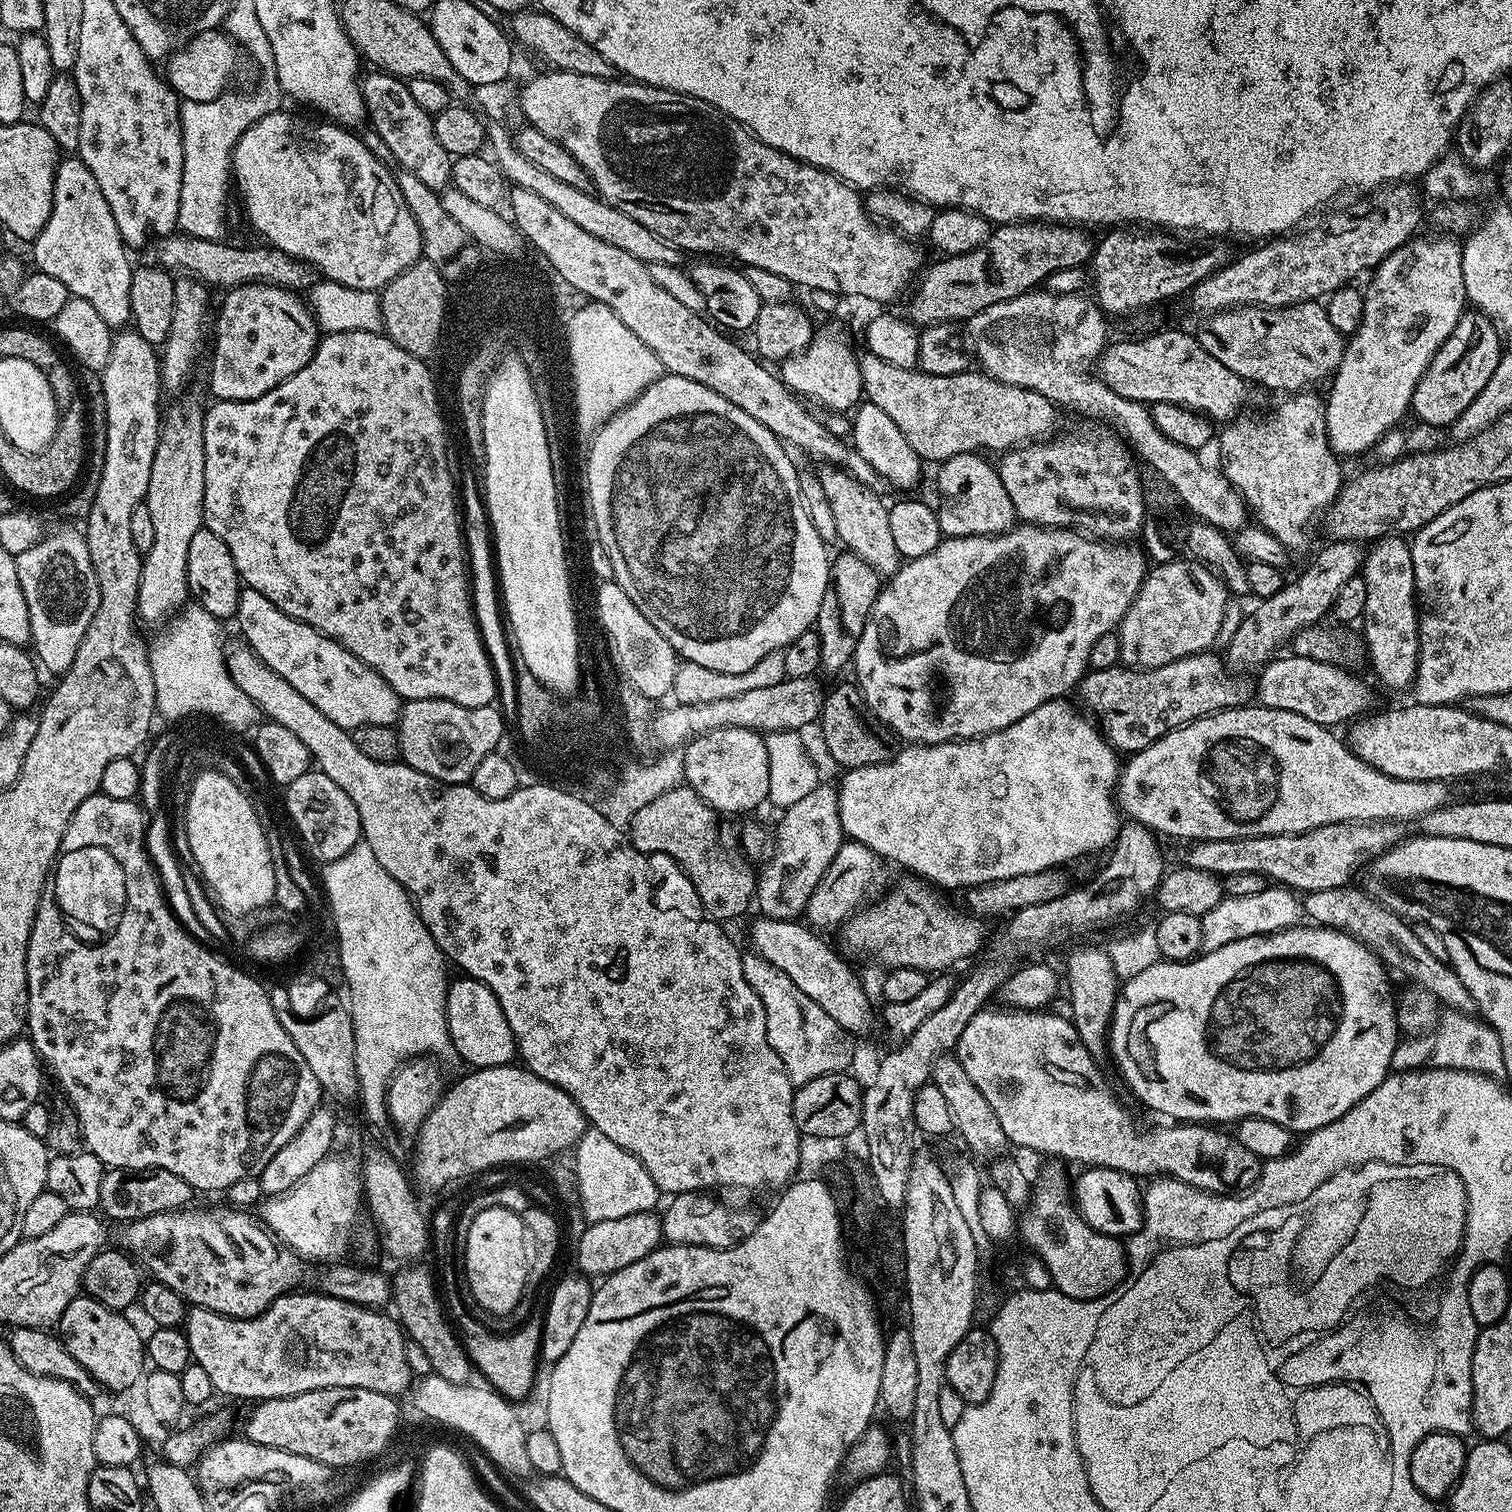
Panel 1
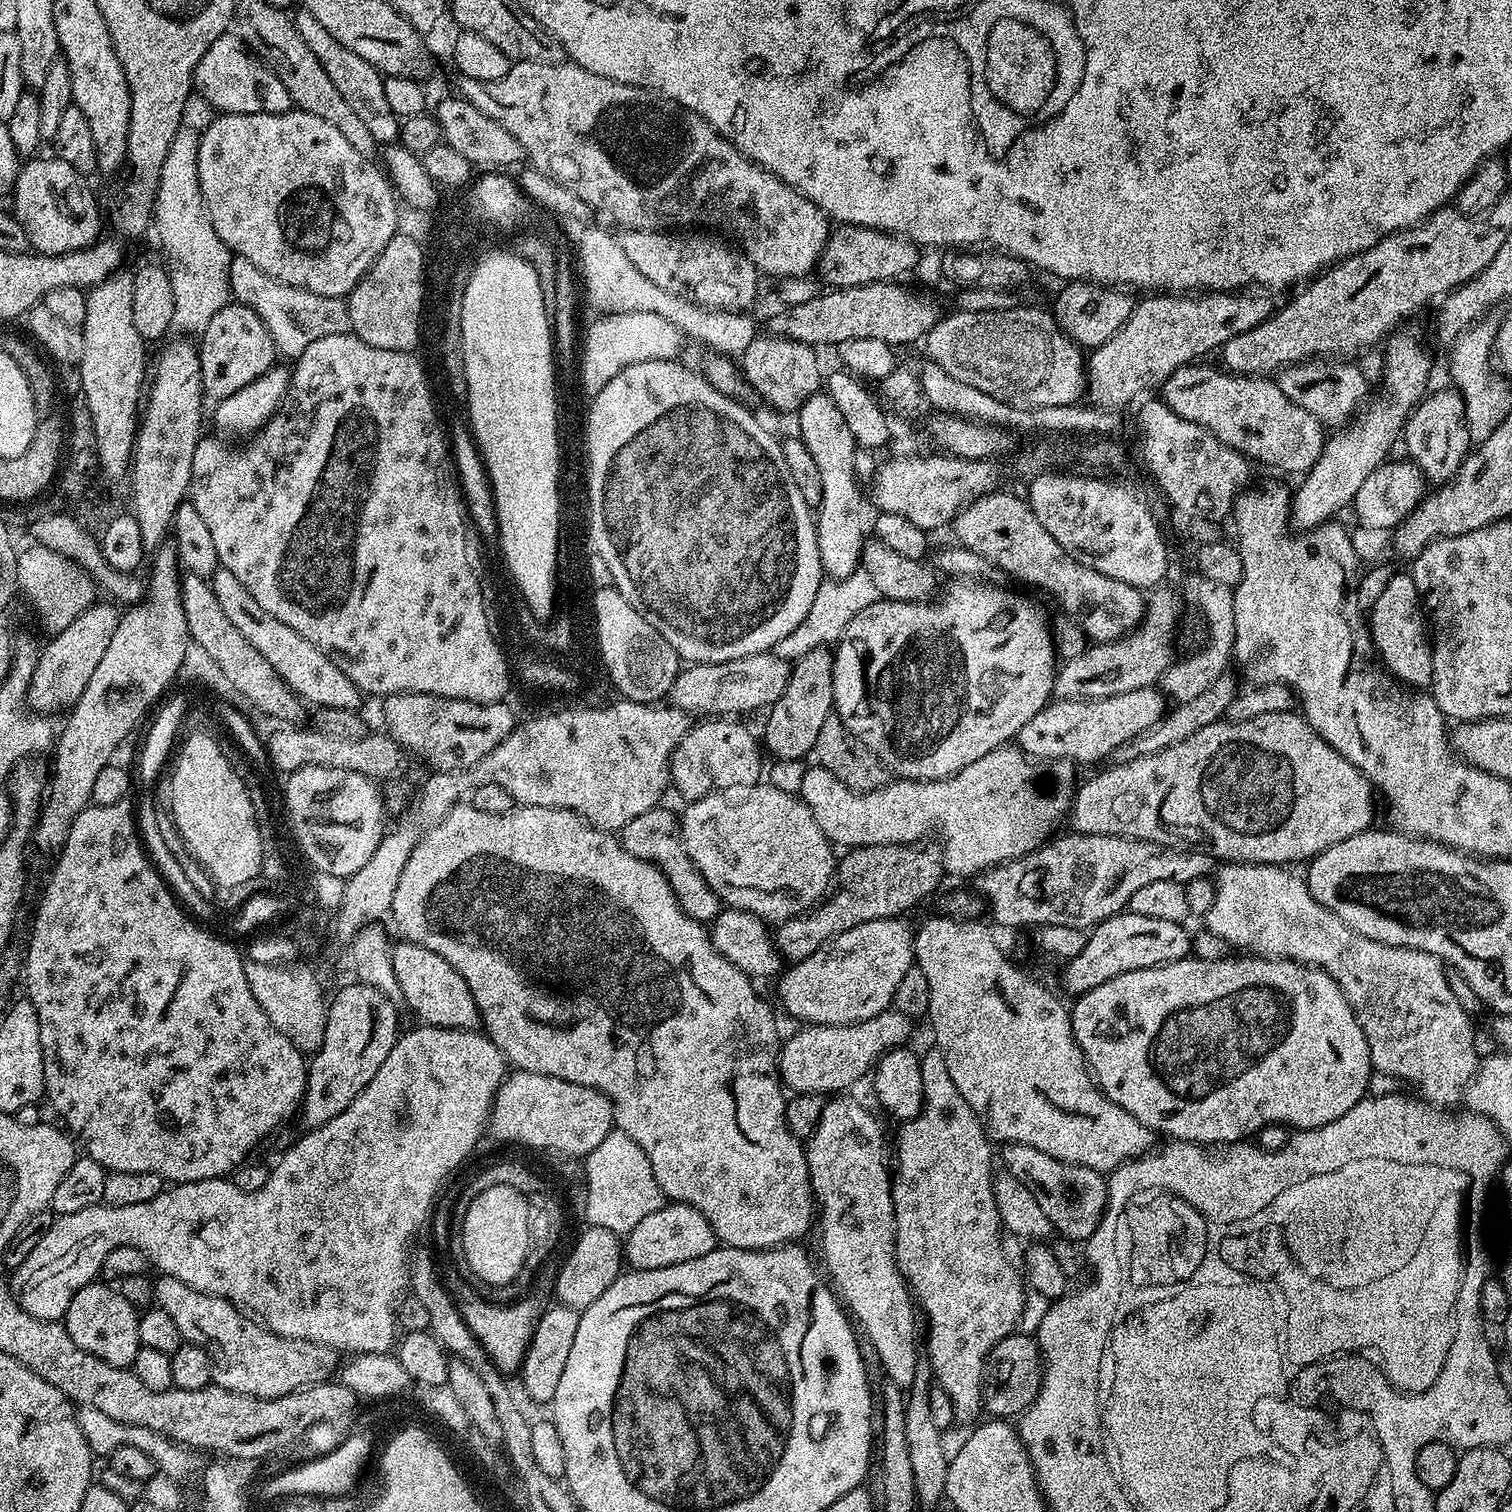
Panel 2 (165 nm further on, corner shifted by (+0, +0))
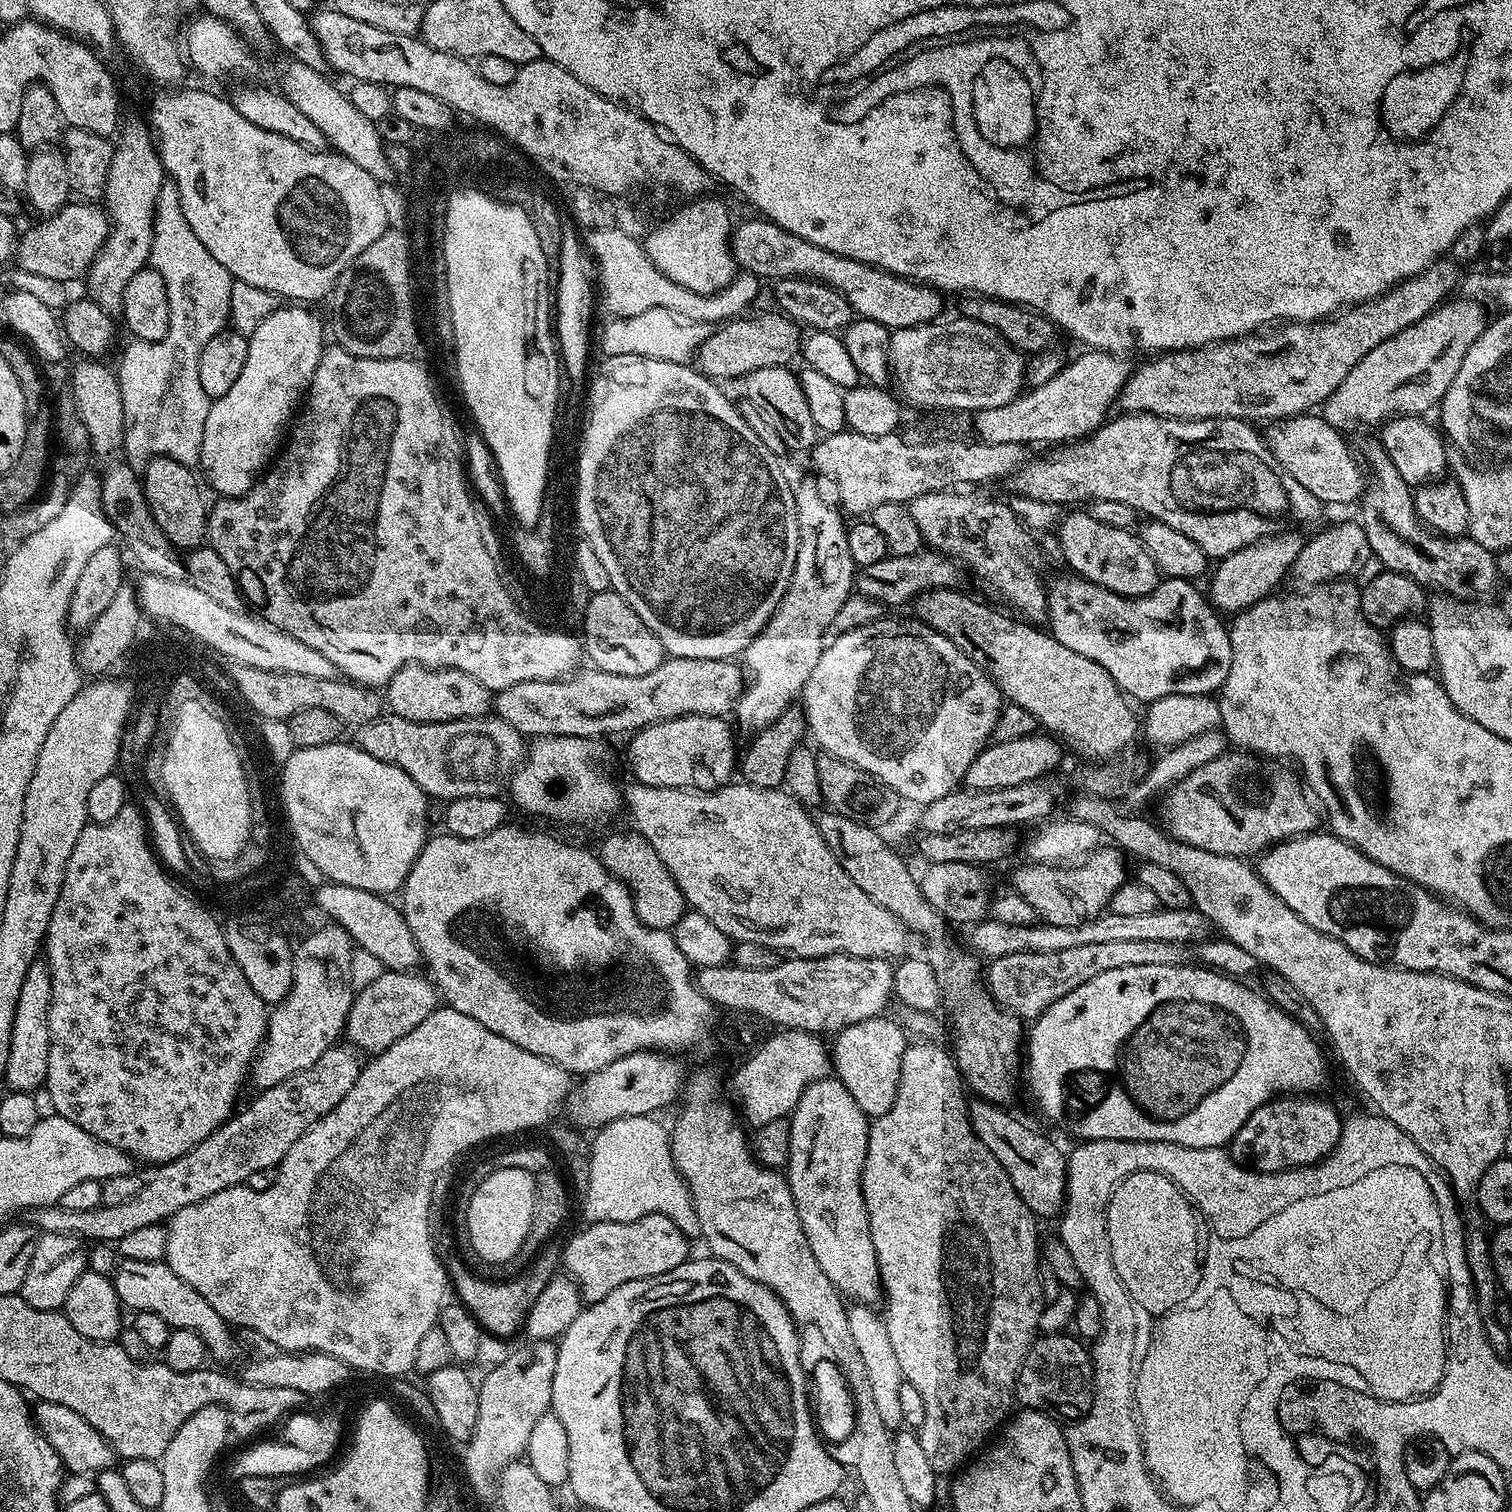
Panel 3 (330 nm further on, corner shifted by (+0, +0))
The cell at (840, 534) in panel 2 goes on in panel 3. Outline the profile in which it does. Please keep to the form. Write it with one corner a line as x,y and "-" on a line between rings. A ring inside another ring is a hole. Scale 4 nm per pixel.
804,480
795,489
796,493
796,517
798,518
798,558
794,562
794,574
790,578
790,586
786,590
786,594
782,598
782,602
774,610
774,614
766,622
766,626
761,632
759,632
756,637
751,640
747,648
744,649
742,653
742,667
746,673
746,683
744,686
744,693
740,695
739,700
736,702
736,707
734,709
734,717
736,716
735,723
741,724
744,728
754,728
753,730
761,730
766,727
770,727
776,719
779,718
783,712
793,705
795,700
792,700
803,693
806,682
810,678
810,673
814,671
814,666
818,666
818,658
824,652
826,647
826,639
824,640
824,632
827,633
830,629
831,623
834,622
834,616
841,610
843,603
848,600
848,597
853,595
854,585
856,583
856,578
858,575
858,569
854,558
850,558
850,544
848,542
848,528
846,523
844,524
845,517
842,515
841,509
839,507
824,504
824,500
820,497
820,492
816,489
816,484
812,480

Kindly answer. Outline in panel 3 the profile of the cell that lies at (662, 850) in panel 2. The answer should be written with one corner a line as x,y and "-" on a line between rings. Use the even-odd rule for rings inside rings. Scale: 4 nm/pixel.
635,830
612,832
598,847
600,861
610,875
618,878
628,888
635,904
635,910
644,924
651,928
671,929
686,911
686,901
678,882
666,870
666,862
658,858
658,850
646,842
646,838

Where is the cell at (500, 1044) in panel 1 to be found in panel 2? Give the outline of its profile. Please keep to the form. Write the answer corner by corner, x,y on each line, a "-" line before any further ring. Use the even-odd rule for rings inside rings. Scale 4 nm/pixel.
406,939
393,943
392,965
400,986
399,995
412,1007
416,1016
421,1016
425,1025
434,1028
467,1028
476,1030
481,1027
480,1011
466,986
466,978
426,946
412,944
-
400,943
400,944
399,944

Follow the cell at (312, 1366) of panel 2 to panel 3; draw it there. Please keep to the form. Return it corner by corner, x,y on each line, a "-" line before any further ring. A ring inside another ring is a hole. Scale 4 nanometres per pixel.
121,1259
115,1266
111,1282
116,1287
120,1303
125,1309
132,1308
133,1313
158,1314
173,1329
194,1330
194,1334
198,1334
198,1338
206,1342
209,1357
213,1361
232,1360
239,1354
240,1348
232,1337
233,1329
228,1321
220,1317
218,1310
214,1310
214,1306
210,1306
210,1302
206,1302
206,1298
202,1298
202,1294
198,1294
194,1286
182,1282
182,1278
178,1278
178,1274
174,1274
174,1270
170,1270
166,1262
134,1262

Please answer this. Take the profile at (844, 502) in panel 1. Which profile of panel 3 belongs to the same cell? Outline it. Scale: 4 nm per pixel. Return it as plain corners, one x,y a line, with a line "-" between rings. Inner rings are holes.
933,588
921,592
914,601
915,615
920,623
928,624
938,630
938,634
950,638
954,646
962,650
962,654
969,656
1000,687
1000,695
1007,703
1022,706
1023,710
1034,716
1045,733
1059,738
1067,747
1069,744
1078,755
1085,756
1085,761
1107,762
1121,755
1131,745
1128,743
1135,738
1136,732
1138,736
1138,716
1136,720
1132,713
1133,705
1120,691
1114,678
1110,678
1110,674
1098,666
1098,662
1082,658
1082,654
1074,654
1074,650
1054,639
1051,631
1033,626
999,607
991,608
960,591
956,588

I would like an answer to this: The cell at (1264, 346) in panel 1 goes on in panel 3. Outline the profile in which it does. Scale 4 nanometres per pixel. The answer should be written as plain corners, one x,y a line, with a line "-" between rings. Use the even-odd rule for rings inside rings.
1373,438
1364,444
1364,456
1368,459
1367,467
1370,469
1370,479
1367,481
1362,497
1364,504
1364,533
1366,542
1370,542
1370,550
1373,557
1384,563
1385,569
1389,572
1401,572
1406,574
1414,582
1418,582
1425,590
1435,590
1445,596
1454,596
1461,600
1472,600
1473,598
1484,598
1488,591
1496,584
1496,572
1498,576
1498,560
1490,549
1474,542
1472,537
1463,536
1441,536
1420,523
1416,517
1416,502
1414,492
1409,484
1398,474
1387,456
1379,439

